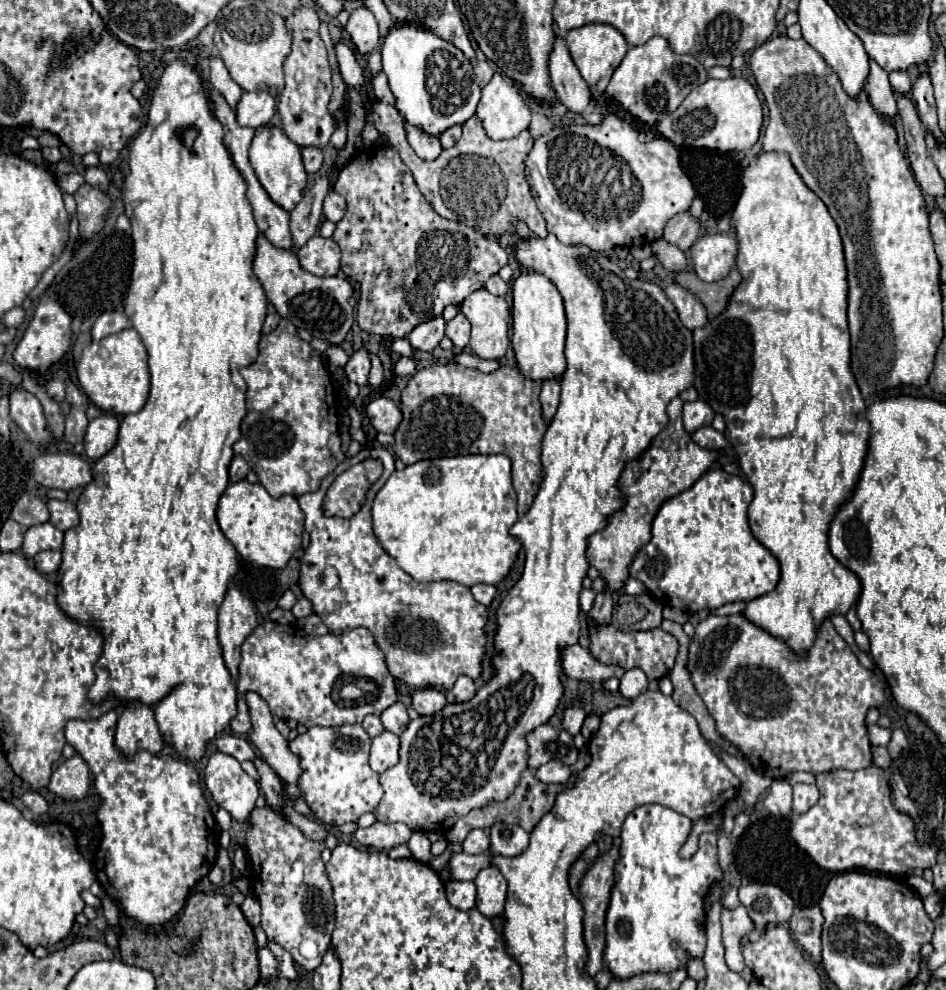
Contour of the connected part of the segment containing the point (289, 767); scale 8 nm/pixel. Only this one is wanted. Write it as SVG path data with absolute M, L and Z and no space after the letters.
M248 692L248 694L246 694L246 702L248 702L248 708L250 708L250 718L252 718L250 740L252 740L252 744L260 750L262 758L264 758L264 760L272 766L272 770L280 776L284 806L292 808L294 802L296 802L298 798L302 798L300 788L298 788L298 780L300 780L300 758L296 758L296 754L292 754L292 750L288 750L288 740L276 730L274 720L272 720L272 714L270 714L266 702L264 702L258 694L254 694L254 692Z

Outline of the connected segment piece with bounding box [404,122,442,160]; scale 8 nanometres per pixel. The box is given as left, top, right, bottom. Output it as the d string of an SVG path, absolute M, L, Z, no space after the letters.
M404 122L404 130L406 130L410 146L414 148L414 152L420 158L434 160L442 152L442 146L440 146L438 138L432 138L430 134L424 134L424 130L416 130L416 126L408 126L408 122Z

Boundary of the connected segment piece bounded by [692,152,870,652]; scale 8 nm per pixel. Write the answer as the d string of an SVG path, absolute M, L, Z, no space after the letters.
M762 152L760 156L756 156L756 162L752 164L752 166L748 166L748 168L744 168L744 172L742 172L742 194L740 194L740 198L738 198L738 202L736 202L736 208L734 208L734 212L732 212L732 218L734 218L734 228L736 228L736 234L738 234L738 256L736 256L736 268L740 270L740 274L742 274L742 282L736 286L736 290L734 290L734 294L730 296L730 300L728 300L728 306L724 308L724 312L722 314L718 314L714 320L710 320L706 326L702 326L702 328L696 328L692 334L694 334L694 366L696 366L696 378L694 378L694 388L696 388L696 392L698 392L698 398L700 400L704 400L716 414L720 414L720 416L724 416L724 422L726 422L726 436L728 436L728 442L732 444L732 448L734 448L734 452L736 452L736 456L738 456L738 462L740 462L740 468L742 468L742 472L746 474L746 478L748 478L748 482L750 482L750 486L752 486L752 490L754 490L754 500L752 500L752 504L750 504L750 508L748 508L748 518L750 518L750 528L752 528L752 534L756 536L756 540L762 544L762 546L766 546L774 556L776 556L776 560L780 562L780 582L778 582L778 586L772 590L772 592L768 592L768 594L764 594L764 596L760 596L760 598L756 598L756 600L750 600L748 602L748 606L746 606L746 610L744 610L744 616L750 620L750 622L754 622L756 626L760 626L760 628L764 628L764 630L768 630L770 634L774 634L774 636L778 636L780 640L784 640L794 652L804 652L806 648L810 648L812 646L812 642L814 642L814 638L816 638L816 632L818 632L818 628L820 628L820 624L824 622L824 618L826 616L832 616L832 614L846 614L848 610L850 610L850 606L858 600L858 594L860 594L860 582L858 582L858 576L854 574L854 572L850 572L846 566L842 566L838 560L834 560L834 556L830 554L830 550L828 550L828 524L830 524L830 520L832 520L832 516L836 514L836 508L842 504L842 502L846 502L846 498L852 494L852 490L854 490L854 486L856 486L856 482L858 482L858 478L860 478L860 470L862 470L862 466L864 466L864 456L866 456L866 450L868 450L868 434L870 434L870 426L868 426L868 420L864 420L864 416L866 416L866 402L864 402L864 398L862 398L862 394L860 394L860 390L858 390L858 384L856 384L856 380L854 380L854 374L852 374L852 368L850 368L850 336L848 336L848 322L846 322L846 296L848 296L848 282L846 282L846 266L844 266L844 252L842 252L842 240L840 240L840 234L838 234L838 228L836 228L836 224L834 224L834 220L832 220L832 216L828 214L828 210L826 210L826 206L824 206L824 202L810 190L810 188L806 188L806 184L802 182L802 178L798 176L798 172L794 170L794 166L790 164L790 160L788 160L788 156L786 154L776 154L776 152Z

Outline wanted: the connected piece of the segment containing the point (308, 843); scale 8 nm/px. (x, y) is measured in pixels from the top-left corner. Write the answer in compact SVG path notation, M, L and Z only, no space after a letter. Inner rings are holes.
M254 808L250 816L250 830L246 834L246 850L252 862L254 894L262 906L260 926L264 928L268 940L276 940L282 948L286 948L302 970L314 972L330 948L330 934L334 930L332 888L324 870L324 862L320 860L324 842L308 840L296 826L282 820L270 808ZM296 864L304 866L300 880L298 874L294 876ZM306 938L312 938L318 946L318 956L312 960L304 958L298 950Z

